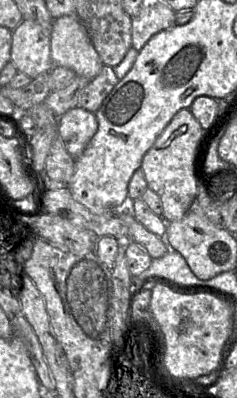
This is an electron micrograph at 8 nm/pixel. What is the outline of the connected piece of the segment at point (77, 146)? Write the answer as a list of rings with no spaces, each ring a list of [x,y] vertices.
[[[81,107],[70,109],[58,119],[58,134],[73,158],[78,158],[96,134],[98,122],[95,113]]]

